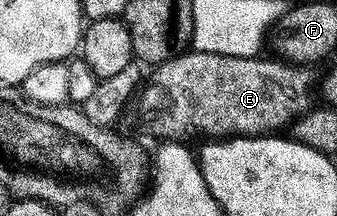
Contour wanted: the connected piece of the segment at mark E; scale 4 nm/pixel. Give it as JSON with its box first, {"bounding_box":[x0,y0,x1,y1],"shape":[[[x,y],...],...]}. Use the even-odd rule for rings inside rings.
{"bounding_box":[139,50,314,142],"shape":[[[195,50],[185,51],[179,56],[175,56],[172,60],[167,60],[164,64],[155,65],[154,71],[147,77],[146,83],[143,85],[142,91],[139,93],[140,100],[140,116],[144,119],[144,124],[148,128],[152,128],[152,132],[164,142],[180,142],[184,136],[208,136],[204,138],[264,138],[269,134],[280,134],[284,127],[295,125],[296,121],[302,116],[307,116],[313,111],[312,92],[314,96],[314,80],[312,84],[312,76],[307,67],[289,64],[280,58],[271,58],[272,60],[264,60],[265,58],[234,58],[233,56],[223,56],[222,54],[206,54],[205,52],[197,52]]]}

